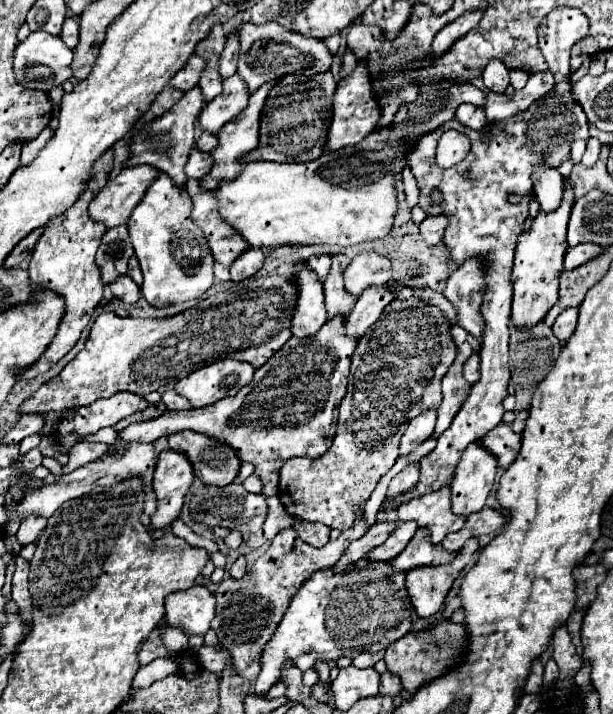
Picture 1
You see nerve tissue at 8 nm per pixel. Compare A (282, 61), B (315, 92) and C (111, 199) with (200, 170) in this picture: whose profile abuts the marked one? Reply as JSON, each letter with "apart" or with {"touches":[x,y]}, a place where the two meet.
{"A":"apart","B":"apart","C":"apart"}

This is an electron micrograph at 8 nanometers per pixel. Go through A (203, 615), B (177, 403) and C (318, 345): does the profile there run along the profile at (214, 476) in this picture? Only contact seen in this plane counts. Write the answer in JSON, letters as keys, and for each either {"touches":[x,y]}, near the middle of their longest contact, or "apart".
{"A":"apart","B":"apart","C":{"touches":[211,435]}}

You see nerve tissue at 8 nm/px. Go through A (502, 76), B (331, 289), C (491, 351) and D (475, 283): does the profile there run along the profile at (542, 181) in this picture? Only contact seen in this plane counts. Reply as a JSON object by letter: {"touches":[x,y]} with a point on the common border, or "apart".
{"A":"apart","B":"apart","C":{"touches":[531,172]},"D":"apart"}

